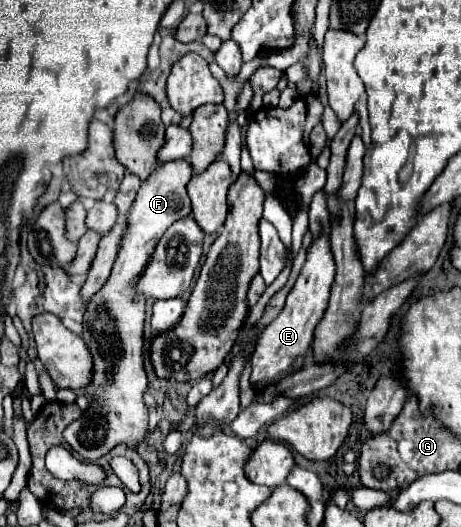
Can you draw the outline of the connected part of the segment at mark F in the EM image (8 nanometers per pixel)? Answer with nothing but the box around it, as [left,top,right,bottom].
[64,159,192,463]

